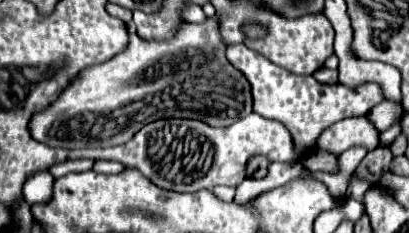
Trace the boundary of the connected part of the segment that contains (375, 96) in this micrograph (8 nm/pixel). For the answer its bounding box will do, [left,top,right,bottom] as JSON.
[227,44,383,154]

